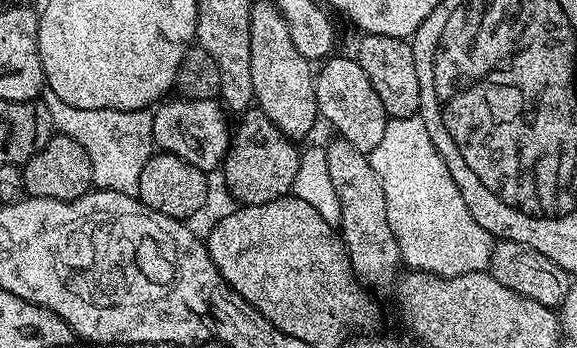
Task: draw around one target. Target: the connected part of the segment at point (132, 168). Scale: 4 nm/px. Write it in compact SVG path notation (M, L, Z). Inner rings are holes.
M48 89L43 90L40 99L48 105L55 128L61 134L72 137L72 141L84 145L84 153L88 153L88 161L92 161L93 186L103 191L137 196L140 173L144 173L144 165L148 165L151 155L156 151L152 133L154 111L76 109L76 105L60 101L60 97Z

